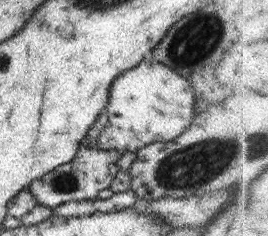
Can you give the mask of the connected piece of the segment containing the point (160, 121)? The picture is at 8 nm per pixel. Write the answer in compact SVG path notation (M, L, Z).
M141 62L137 68L123 72L111 84L108 96L109 102L105 114L110 123L99 132L97 139L98 148L101 147L105 150L120 150L122 153L135 152L147 144L176 139L189 128L191 120L195 118L193 88L189 86L189 82L183 76L179 76L177 72L173 72L171 68L167 68L159 62Z

